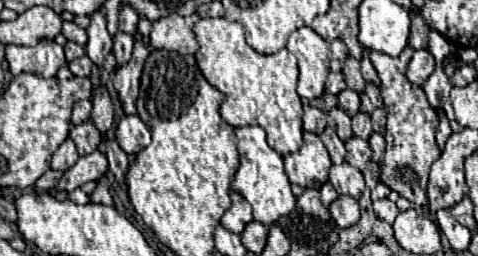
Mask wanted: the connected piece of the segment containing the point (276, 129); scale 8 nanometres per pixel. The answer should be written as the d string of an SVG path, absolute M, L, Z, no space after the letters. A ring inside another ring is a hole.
M201 18L193 26L193 34L199 42L199 52L195 54L197 66L205 80L215 86L219 92L225 94L225 100L221 104L221 116L225 122L229 122L233 128L247 126L247 124L259 124L267 132L267 142L269 146L279 152L279 154L289 154L297 152L301 146L301 98L295 92L297 86L297 58L287 52L285 48L275 52L275 54L259 54L255 52L247 42L245 42L245 28L239 22L231 22L227 18Z

